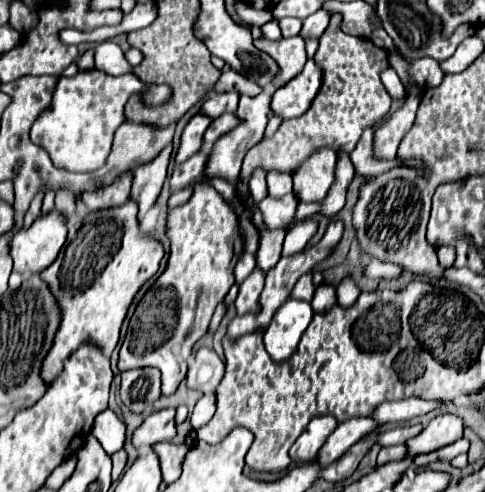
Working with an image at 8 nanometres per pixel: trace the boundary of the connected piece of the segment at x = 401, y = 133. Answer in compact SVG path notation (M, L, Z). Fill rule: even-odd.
M419 91L409 93L407 101L403 103L403 107L391 115L391 119L383 125L379 125L375 129L375 143L373 143L373 153L375 157L387 161L387 159L395 159L397 155L397 147L399 141L405 137L405 133L411 129L413 119L415 119L415 111L419 105Z

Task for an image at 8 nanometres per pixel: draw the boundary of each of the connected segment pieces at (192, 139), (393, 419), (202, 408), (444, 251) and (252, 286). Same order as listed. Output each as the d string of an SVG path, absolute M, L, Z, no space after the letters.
M197 113L187 123L187 127L183 129L183 135L181 135L181 145L179 145L177 157L175 157L177 163L183 163L189 157L193 157L195 153L199 153L199 149L203 145L203 133L209 127L209 123L211 123L211 119L205 117L205 115L201 115L201 113Z
M409 397L409 399L401 399L401 401L387 401L383 405L379 405L371 417L375 417L379 421L379 425L385 423L399 423L399 421L409 421L417 415L425 415L431 409L441 407L441 401L427 401L421 397Z
M207 389L203 397L197 401L197 405L193 409L193 415L190 417L191 426L195 430L203 427L213 417L216 410L215 391L216 389Z
M439 247L437 255L439 255L439 261L441 261L443 267L449 267L449 265L455 263L456 251L453 247Z
M255 269L251 273L251 277L241 283L239 295L237 295L237 301L235 301L235 307L237 307L237 313L244 314L237 314L238 316L252 312L252 306L259 306L259 297L264 288L264 281L265 275L261 273L261 269Z

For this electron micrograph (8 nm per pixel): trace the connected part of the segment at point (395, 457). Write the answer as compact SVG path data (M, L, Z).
M405 444L383 447L379 457L377 457L377 465L387 465L387 463L393 463L393 461L401 461L405 457L407 457L407 447Z

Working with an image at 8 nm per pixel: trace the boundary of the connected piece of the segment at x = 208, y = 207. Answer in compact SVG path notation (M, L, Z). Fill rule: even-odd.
M195 181L189 201L169 211L165 233L171 243L167 267L143 295L129 319L127 335L119 351L119 371L155 367L163 375L163 395L171 395L187 375L193 343L207 333L215 307L235 283L233 267L237 261L235 243L239 219L213 185Z

